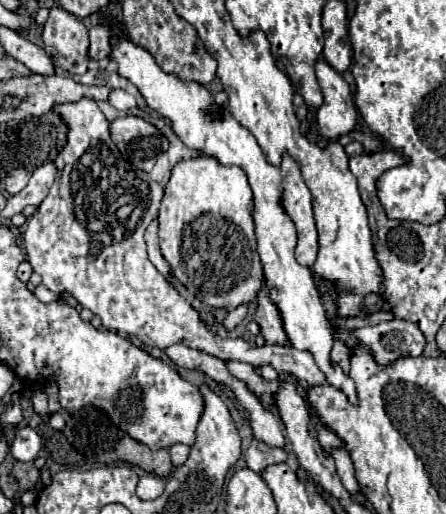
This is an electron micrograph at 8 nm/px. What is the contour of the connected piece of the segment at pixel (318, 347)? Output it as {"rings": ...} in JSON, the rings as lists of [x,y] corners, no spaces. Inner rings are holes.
{"rings":[[[106,17],[104,25],[112,31],[110,59],[116,61],[118,75],[126,77],[130,83],[134,83],[138,87],[138,91],[142,93],[142,97],[150,109],[154,109],[162,117],[170,119],[172,131],[178,135],[178,139],[188,149],[196,149],[204,155],[210,155],[210,157],[218,159],[222,165],[236,165],[236,167],[244,169],[244,173],[248,175],[248,183],[254,191],[252,217],[254,217],[258,253],[260,253],[260,261],[264,265],[266,295],[278,307],[282,323],[284,323],[284,331],[286,331],[290,343],[300,351],[310,351],[316,359],[316,365],[324,371],[326,381],[332,383],[334,387],[340,387],[340,391],[344,391],[348,395],[348,399],[352,399],[352,403],[356,403],[356,387],[354,387],[352,379],[348,379],[348,375],[342,369],[332,367],[332,361],[330,361],[330,349],[334,343],[334,327],[340,325],[346,329],[358,329],[369,325],[373,326],[380,322],[393,320],[393,314],[391,311],[379,311],[371,314],[368,318],[338,317],[336,323],[330,321],[324,315],[324,307],[320,303],[320,293],[316,289],[316,281],[314,281],[310,267],[302,267],[294,257],[296,227],[294,227],[292,219],[288,217],[286,209],[282,207],[280,169],[270,165],[264,159],[264,153],[262,153],[260,145],[256,143],[256,137],[246,127],[242,127],[226,107],[218,105],[214,101],[214,95],[204,85],[200,85],[196,81],[184,81],[172,73],[164,73],[160,69],[160,65],[156,63],[156,59],[144,47],[130,41],[130,37],[124,37],[124,35],[120,37],[118,21],[114,17]]]}

